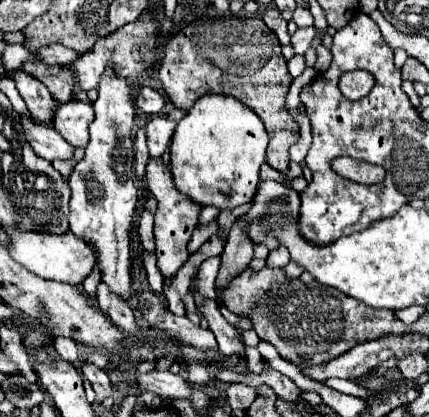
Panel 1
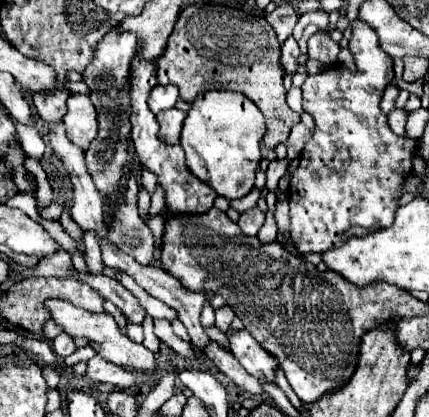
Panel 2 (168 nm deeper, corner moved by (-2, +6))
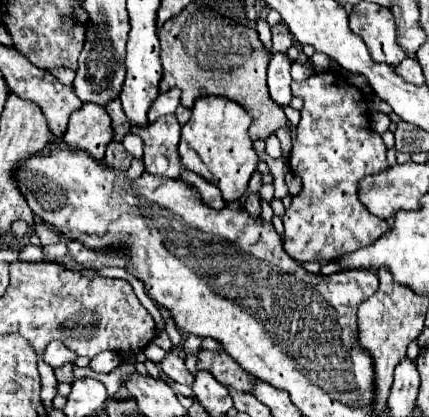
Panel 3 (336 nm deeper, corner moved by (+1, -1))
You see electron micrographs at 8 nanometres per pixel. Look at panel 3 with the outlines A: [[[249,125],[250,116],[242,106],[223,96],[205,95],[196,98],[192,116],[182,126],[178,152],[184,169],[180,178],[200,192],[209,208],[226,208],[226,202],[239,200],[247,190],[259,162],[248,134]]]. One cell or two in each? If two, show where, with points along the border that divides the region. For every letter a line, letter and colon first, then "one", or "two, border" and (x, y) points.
A: two, border (183, 169), (189, 169), (212, 182), (226, 201)

